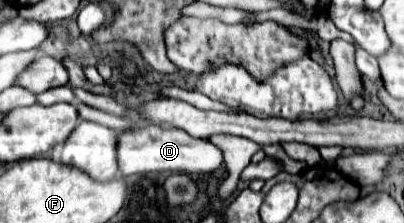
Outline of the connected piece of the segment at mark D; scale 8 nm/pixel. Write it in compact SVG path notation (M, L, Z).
M146 126L130 132L126 130L120 134L118 164L124 176L142 174L142 172L182 172L190 176L204 176L224 168L224 154L210 140L194 138L180 128Z

